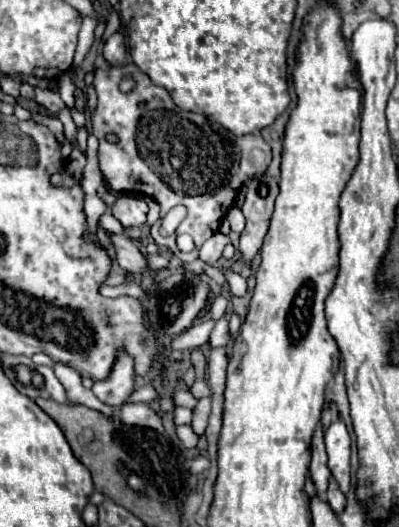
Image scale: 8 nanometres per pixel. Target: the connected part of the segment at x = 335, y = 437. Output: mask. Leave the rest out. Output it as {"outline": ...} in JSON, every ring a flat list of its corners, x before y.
{"outline":[[337,418,325,432,325,446,327,446,327,456,329,456,329,470,339,482,339,488,343,494,349,492,351,488,351,478,349,478,349,456,351,456,351,436,347,432,347,426,341,418]]}

